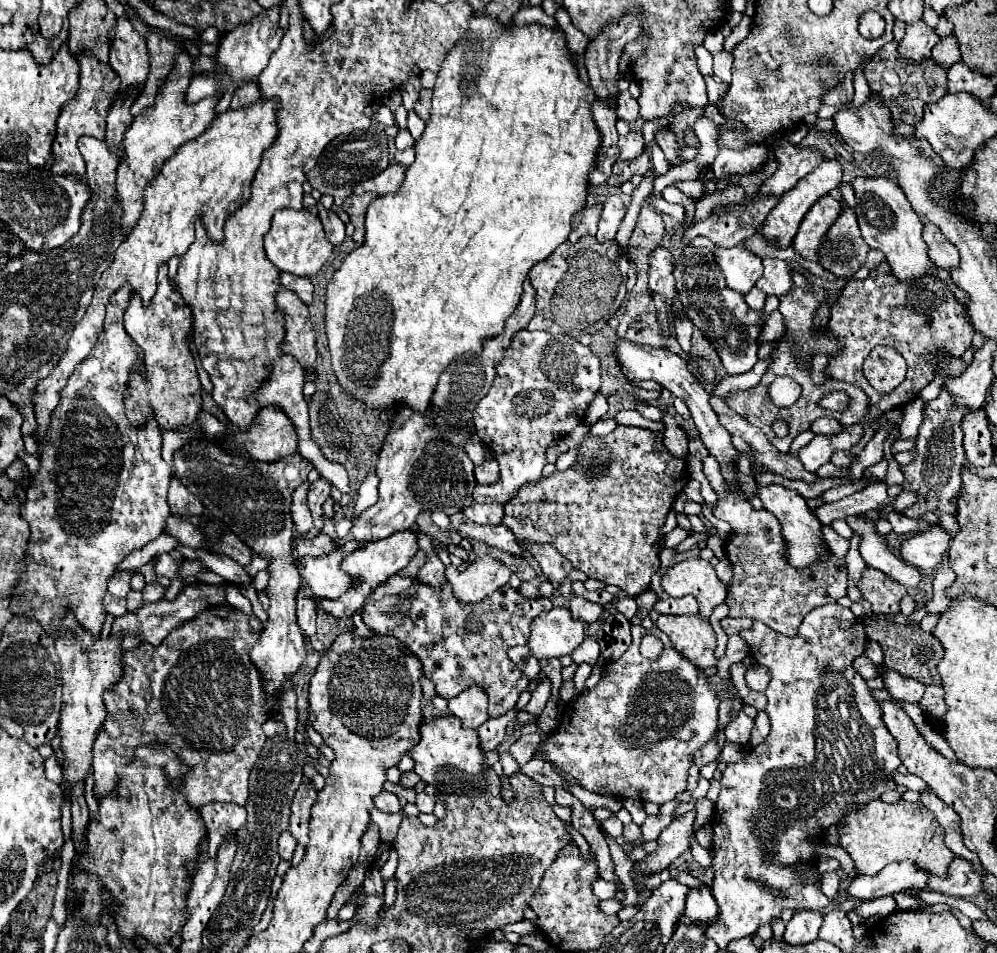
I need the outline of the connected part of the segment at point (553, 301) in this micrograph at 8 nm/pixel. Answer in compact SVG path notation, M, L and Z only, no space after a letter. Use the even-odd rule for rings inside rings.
M584 235L576 243L562 243L548 259L536 263L528 275L536 289L536 313L526 329L562 333L574 339L600 331L626 297L628 267L628 257L614 241L598 243L596 237Z

